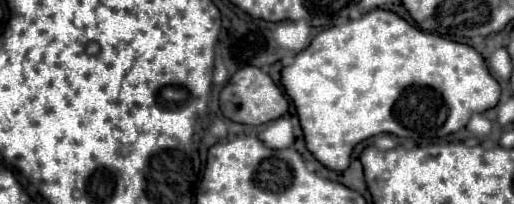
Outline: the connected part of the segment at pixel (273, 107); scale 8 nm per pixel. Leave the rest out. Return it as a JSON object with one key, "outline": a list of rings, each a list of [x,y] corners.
{"outline":[[[253,65],[239,69],[229,79],[229,83],[223,87],[223,91],[219,95],[219,105],[221,105],[221,111],[223,111],[225,117],[229,117],[237,123],[245,123],[245,125],[263,125],[271,119],[279,119],[289,109],[287,97],[273,83],[269,73],[265,73],[265,71],[261,71],[259,67],[253,67]]]}

